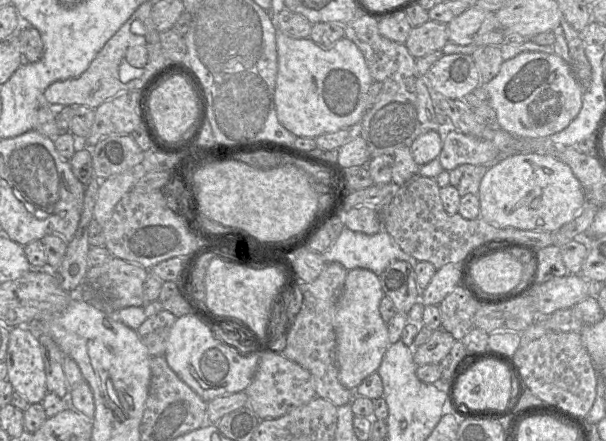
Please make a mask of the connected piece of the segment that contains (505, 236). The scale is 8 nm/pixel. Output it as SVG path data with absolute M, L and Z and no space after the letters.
M419 175L401 186L387 206L383 229L405 253L418 262L430 262L437 270L450 263L460 263L473 247L482 242L510 244L510 239L525 239L538 249L555 245L555 232L497 227L481 218L468 220L458 213L448 214L443 208L436 180Z

